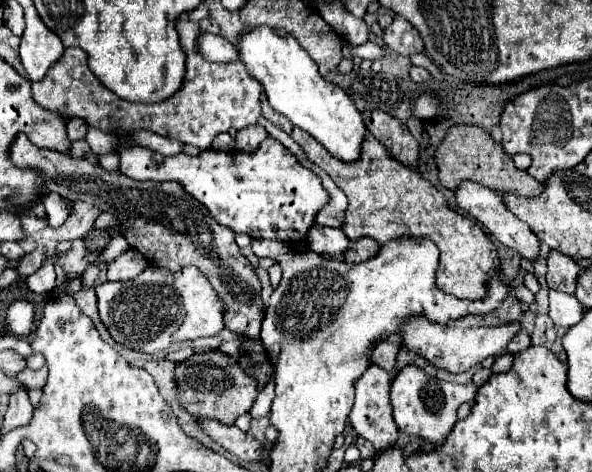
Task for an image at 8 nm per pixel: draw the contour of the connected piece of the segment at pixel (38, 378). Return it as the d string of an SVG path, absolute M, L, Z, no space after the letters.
M25 368L20 372L18 380L20 380L22 384L26 384L28 388L44 388L44 384L46 384L46 374L48 374L48 368L42 368L42 370Z

